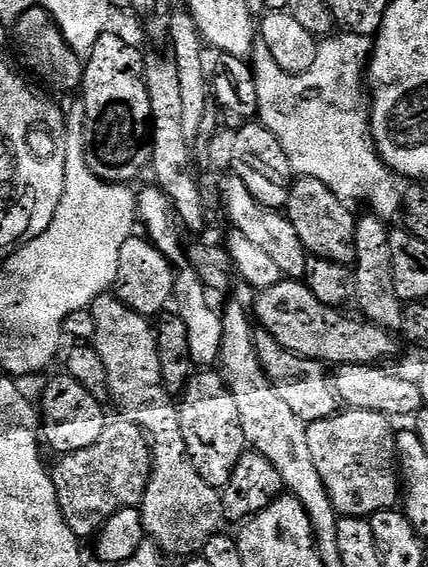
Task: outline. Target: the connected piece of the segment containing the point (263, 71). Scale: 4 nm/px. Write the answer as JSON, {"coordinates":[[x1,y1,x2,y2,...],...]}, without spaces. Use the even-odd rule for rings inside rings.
{"coordinates":[[339,32,318,43,316,58,301,74,283,72,275,64,275,56,267,44,258,41,251,55,251,65,257,80,257,113,262,126,275,133,288,162,298,177,320,180,331,188,336,198,346,204,362,202,370,213,381,221,389,222,401,214,403,199,407,194,408,179,396,175,382,160,373,142,371,118,367,100,363,98,363,72,367,70,372,55,372,39,368,35]]}

